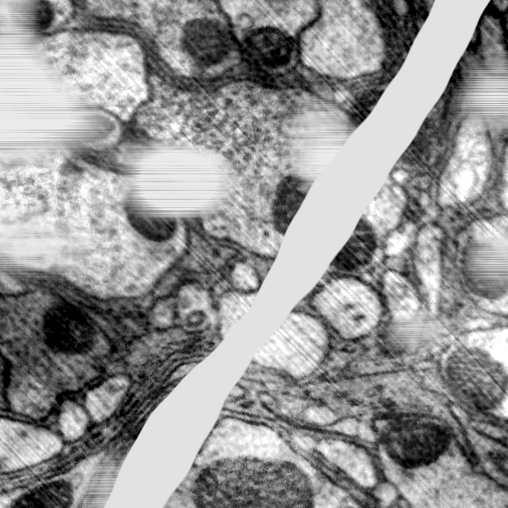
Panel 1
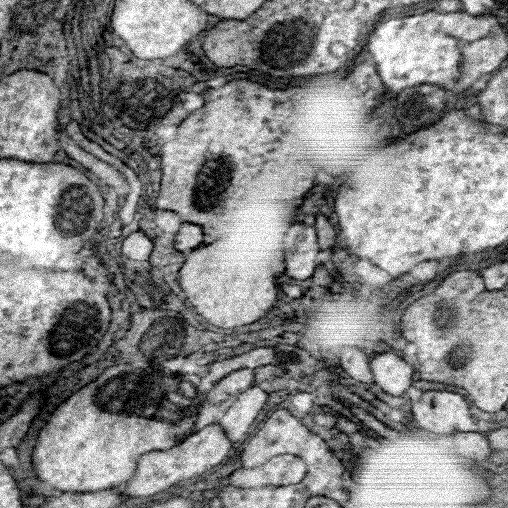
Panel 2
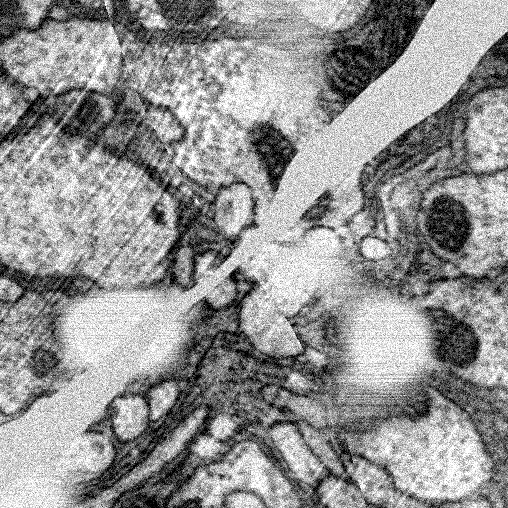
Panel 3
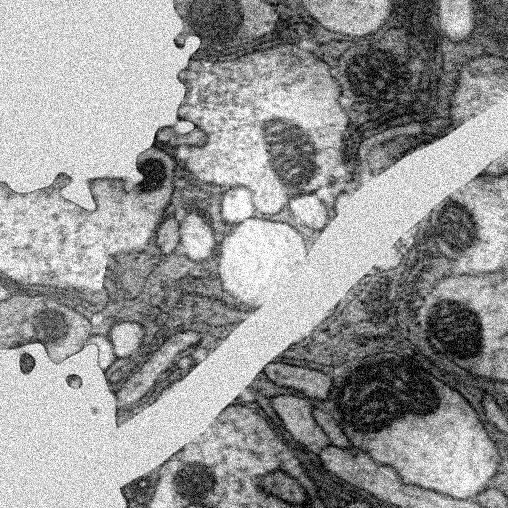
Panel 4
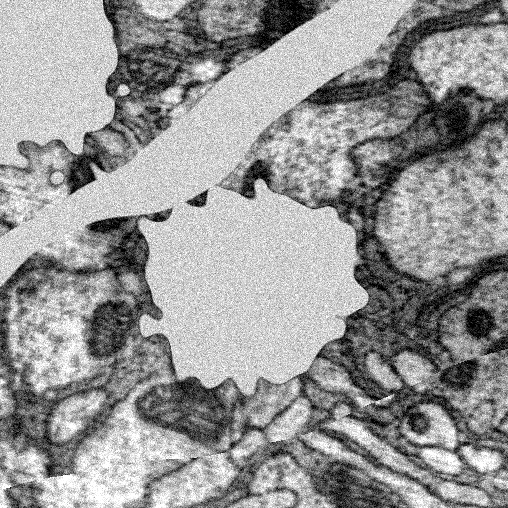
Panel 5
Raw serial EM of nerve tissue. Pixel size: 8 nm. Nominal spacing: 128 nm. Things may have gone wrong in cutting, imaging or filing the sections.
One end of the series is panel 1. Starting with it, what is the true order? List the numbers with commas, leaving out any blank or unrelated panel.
1, 4, 3, 2, 5

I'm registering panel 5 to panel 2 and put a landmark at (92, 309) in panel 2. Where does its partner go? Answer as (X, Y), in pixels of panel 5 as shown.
(120, 314)

